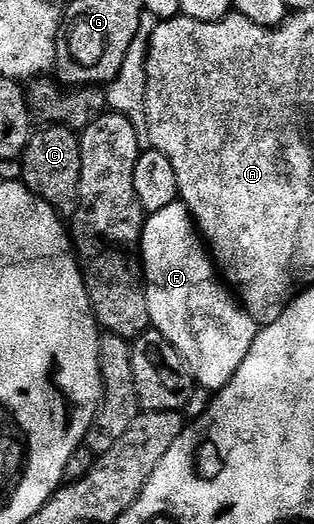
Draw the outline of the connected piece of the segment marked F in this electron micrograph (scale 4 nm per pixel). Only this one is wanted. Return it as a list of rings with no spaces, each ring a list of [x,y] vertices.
[[[185,203],[168,204],[147,215],[140,259],[153,327],[180,350],[197,383],[209,390],[223,388],[252,350],[260,324],[224,283]]]

